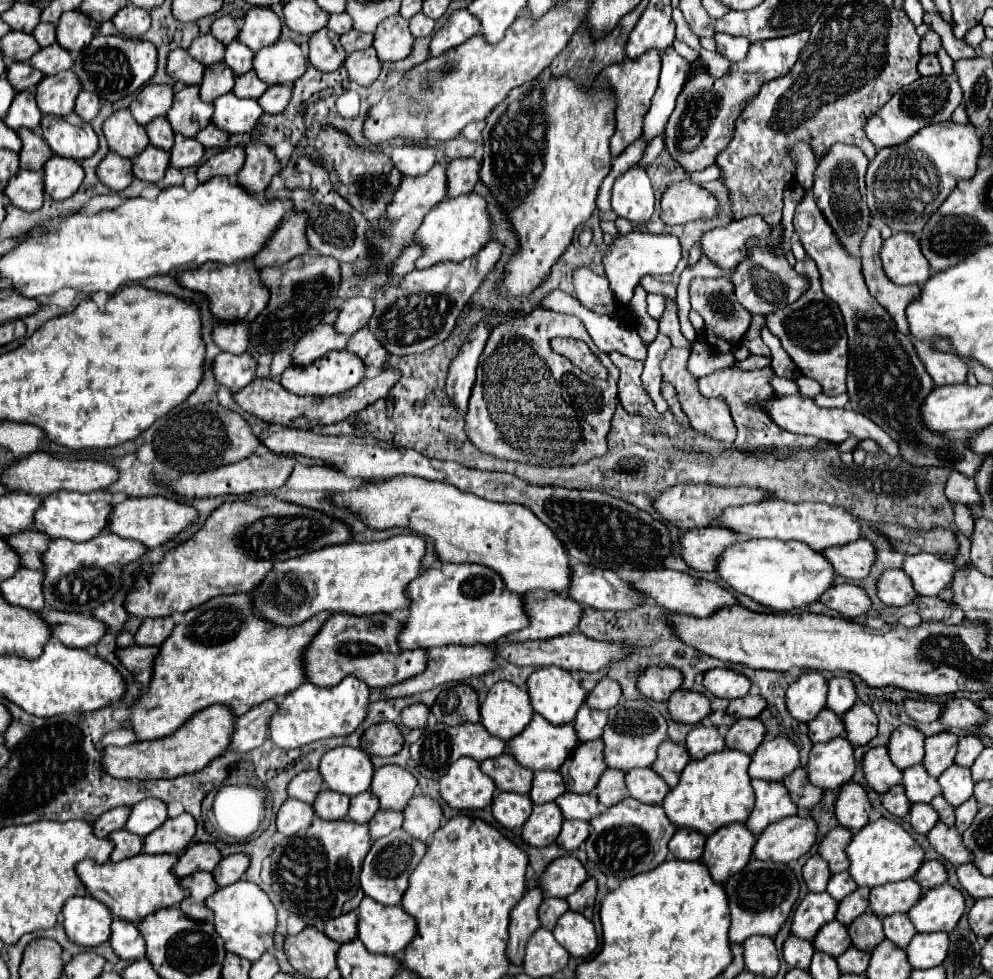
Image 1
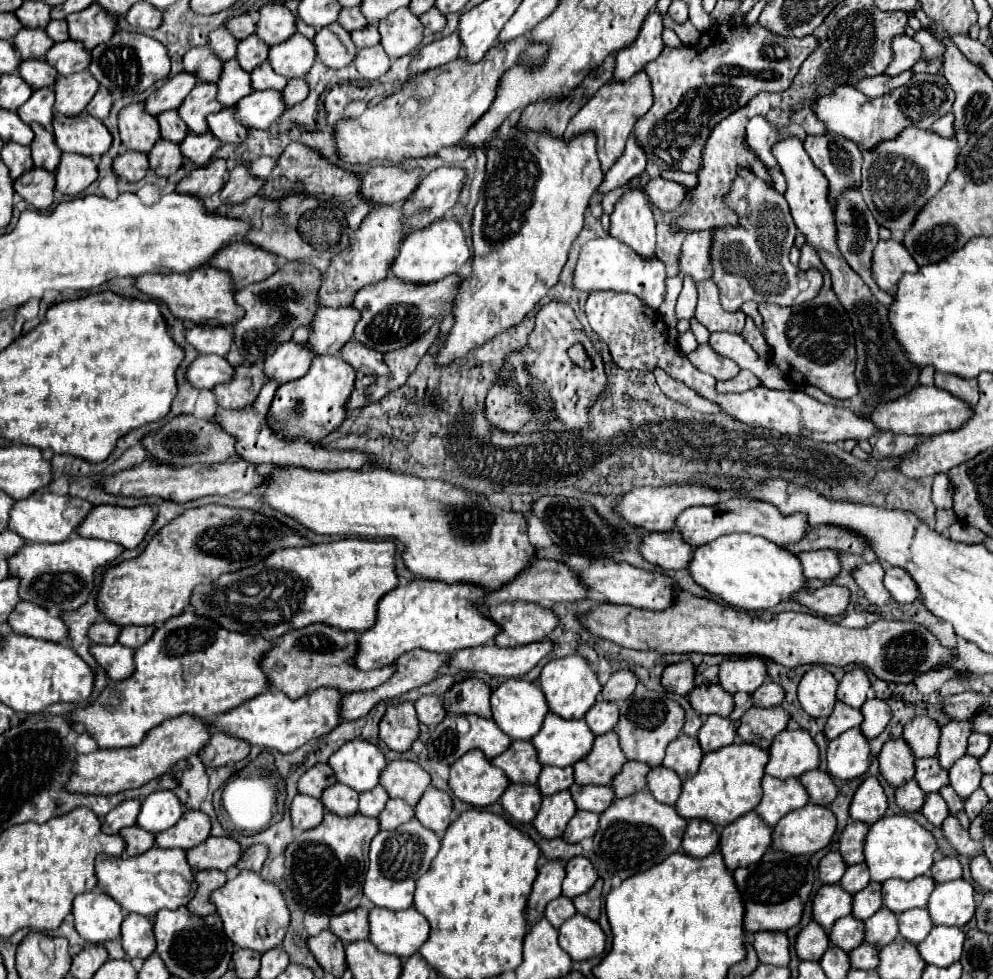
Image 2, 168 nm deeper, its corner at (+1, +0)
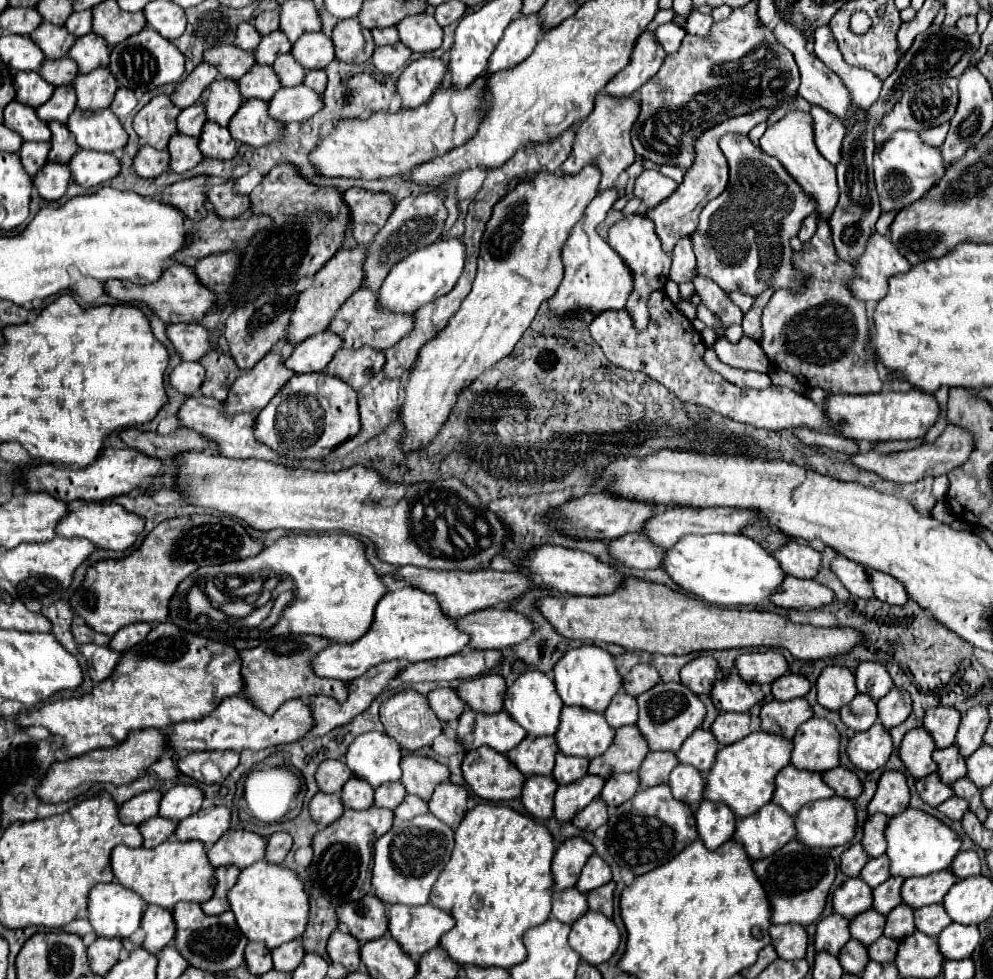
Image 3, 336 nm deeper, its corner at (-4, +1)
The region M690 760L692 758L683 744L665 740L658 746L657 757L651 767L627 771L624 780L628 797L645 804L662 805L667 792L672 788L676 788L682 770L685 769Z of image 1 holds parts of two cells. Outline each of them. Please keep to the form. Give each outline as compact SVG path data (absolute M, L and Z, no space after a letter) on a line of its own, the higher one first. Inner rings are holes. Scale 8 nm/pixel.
M665 740L658 746L656 760L650 768L672 789L676 788L681 772L690 760L692 758L683 744Z
M650 767L628 770L624 780L628 797L645 804L662 805L670 790L663 778Z

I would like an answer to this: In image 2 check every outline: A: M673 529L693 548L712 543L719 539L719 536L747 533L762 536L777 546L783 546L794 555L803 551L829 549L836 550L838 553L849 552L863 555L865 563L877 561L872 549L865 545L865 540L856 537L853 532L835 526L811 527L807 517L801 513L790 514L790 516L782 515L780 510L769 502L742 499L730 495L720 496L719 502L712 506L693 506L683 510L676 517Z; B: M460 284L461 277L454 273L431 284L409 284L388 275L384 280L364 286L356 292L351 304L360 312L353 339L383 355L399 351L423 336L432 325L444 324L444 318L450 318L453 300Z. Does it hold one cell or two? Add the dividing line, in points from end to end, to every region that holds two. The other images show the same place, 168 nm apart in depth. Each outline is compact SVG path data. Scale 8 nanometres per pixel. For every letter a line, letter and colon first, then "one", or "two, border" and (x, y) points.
A: two, border (810, 526), (798, 542), (790, 542), (783, 547)
B: one

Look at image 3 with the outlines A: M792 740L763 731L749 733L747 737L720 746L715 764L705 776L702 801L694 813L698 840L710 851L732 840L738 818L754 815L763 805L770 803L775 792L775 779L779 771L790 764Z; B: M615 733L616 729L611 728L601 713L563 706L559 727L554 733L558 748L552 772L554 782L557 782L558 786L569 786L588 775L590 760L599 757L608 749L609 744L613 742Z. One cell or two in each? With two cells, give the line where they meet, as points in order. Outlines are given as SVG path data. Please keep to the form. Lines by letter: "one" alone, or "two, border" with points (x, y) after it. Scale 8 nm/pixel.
A: two, border (702, 800), (723, 803), (737, 818)
B: two, border (558, 752), (572, 756), (582, 756), (589, 760)

